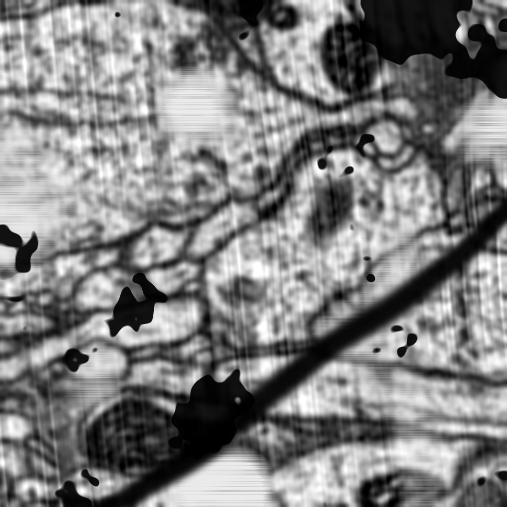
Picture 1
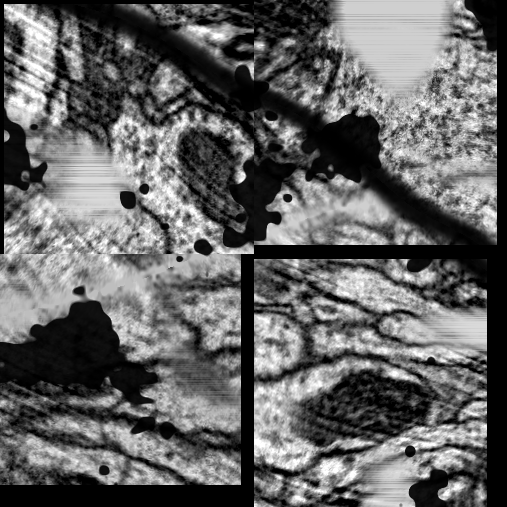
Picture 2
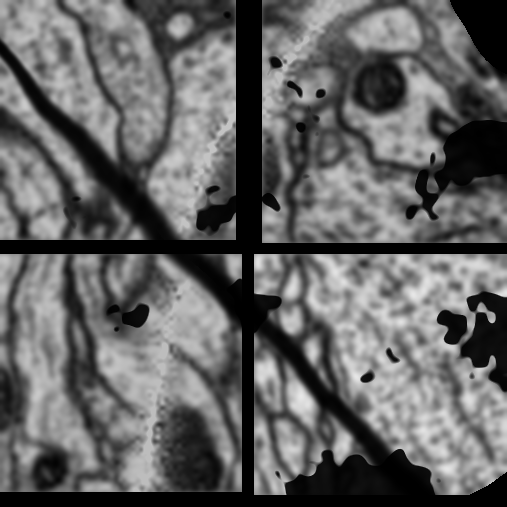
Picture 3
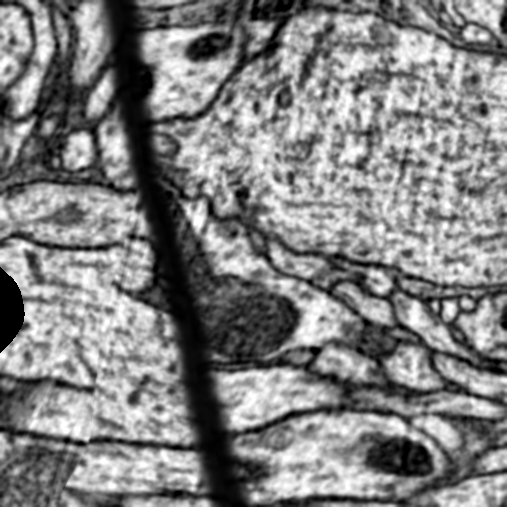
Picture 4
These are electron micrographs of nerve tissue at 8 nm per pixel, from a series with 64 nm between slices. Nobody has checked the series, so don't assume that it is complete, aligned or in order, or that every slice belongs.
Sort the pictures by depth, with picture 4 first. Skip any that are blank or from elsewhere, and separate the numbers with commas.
4, 3, 2, 1

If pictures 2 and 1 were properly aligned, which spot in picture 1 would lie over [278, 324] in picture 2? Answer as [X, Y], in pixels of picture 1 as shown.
[223, 368]

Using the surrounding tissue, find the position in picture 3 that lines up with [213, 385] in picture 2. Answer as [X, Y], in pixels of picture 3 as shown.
[121, 270]

